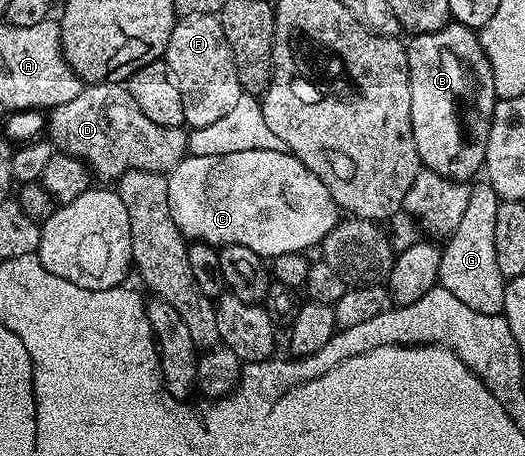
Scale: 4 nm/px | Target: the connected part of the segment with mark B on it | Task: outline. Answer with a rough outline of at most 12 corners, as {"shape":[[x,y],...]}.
{"shape":[[478,33],[406,43],[426,169],[470,183],[497,101]]}

